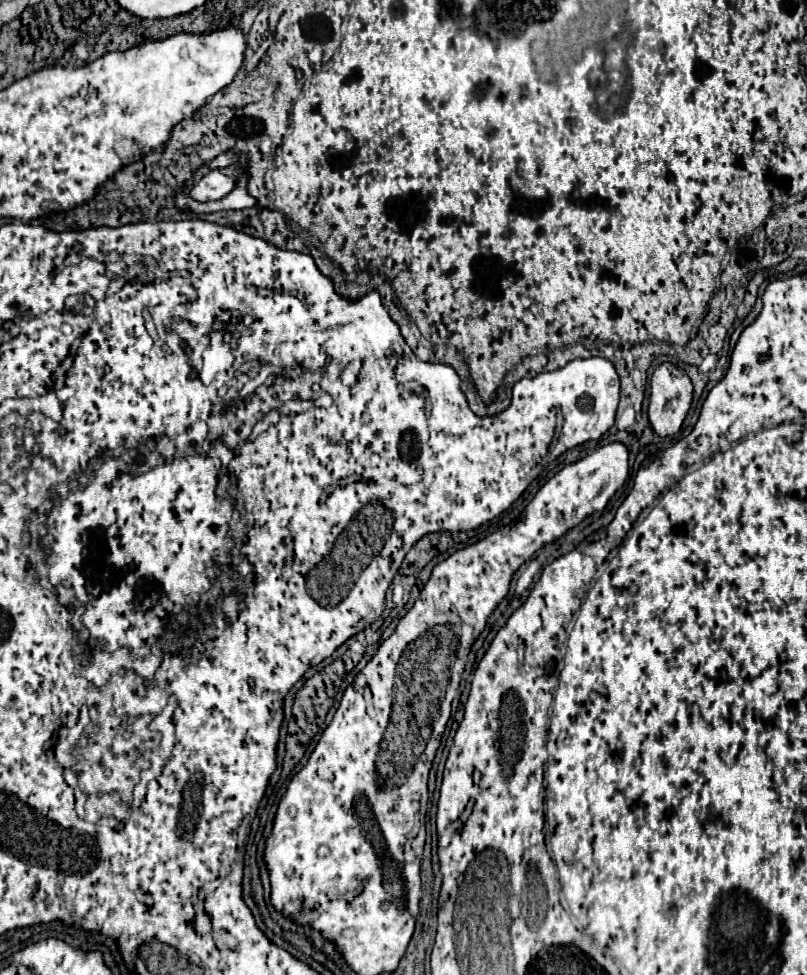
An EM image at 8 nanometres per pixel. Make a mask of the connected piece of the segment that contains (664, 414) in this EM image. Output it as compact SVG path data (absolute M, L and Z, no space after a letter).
M670 362L660 364L650 378L648 418L656 434L672 436L680 430L692 406L690 376Z

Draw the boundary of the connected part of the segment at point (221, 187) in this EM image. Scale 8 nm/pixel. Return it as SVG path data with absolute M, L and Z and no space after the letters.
M208 172L202 176L192 188L190 188L190 198L196 202L214 202L222 200L224 196L230 194L230 178L226 178L220 172Z

